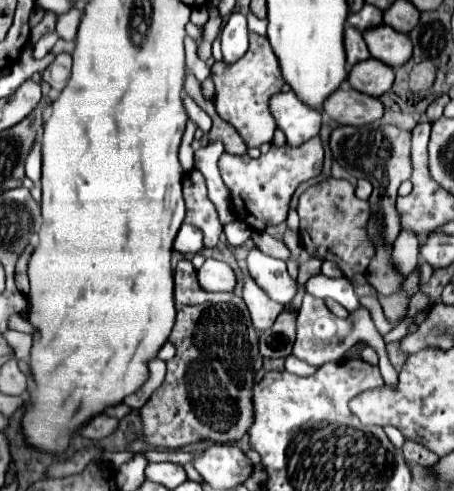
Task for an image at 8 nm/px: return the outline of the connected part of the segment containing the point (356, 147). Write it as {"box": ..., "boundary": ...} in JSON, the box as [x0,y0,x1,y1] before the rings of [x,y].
{"box":[331,125,411,295],"boundary":[[[339,125],[331,133],[331,151],[333,157],[339,161],[343,169],[347,169],[353,177],[363,177],[373,183],[373,195],[369,197],[371,203],[371,219],[367,225],[369,237],[377,249],[371,265],[367,269],[367,281],[381,293],[391,295],[397,293],[403,285],[403,275],[393,269],[391,263],[391,245],[399,235],[399,215],[395,211],[397,189],[403,181],[411,177],[411,131],[401,131],[395,125],[363,125],[363,127],[345,127]]]}

